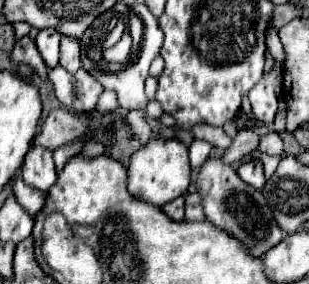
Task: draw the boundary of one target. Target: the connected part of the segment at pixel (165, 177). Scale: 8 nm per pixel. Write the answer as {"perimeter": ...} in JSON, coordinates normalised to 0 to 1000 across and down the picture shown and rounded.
{"perimeter":[[[485,486],[453,528],[440,528],[421,556],[414,585],[414,669],[440,697],[485,711],[498,725],[531,725],[537,711],[595,690],[615,648],[615,577],[608,577],[608,521],[576,486]]]}

